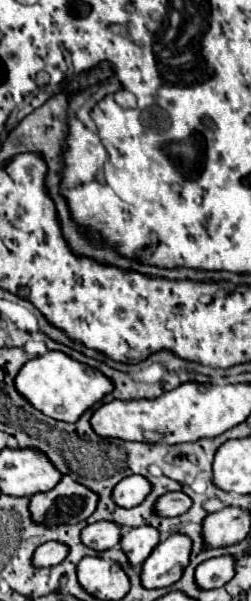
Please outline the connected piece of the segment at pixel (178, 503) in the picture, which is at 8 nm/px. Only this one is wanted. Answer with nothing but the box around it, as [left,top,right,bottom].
[154,492,192,518]

